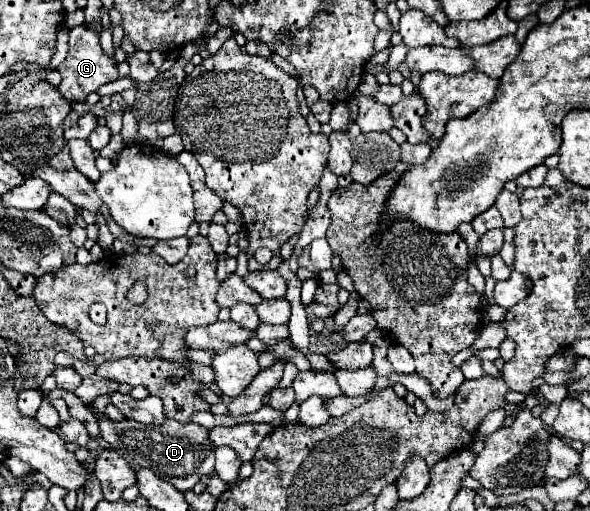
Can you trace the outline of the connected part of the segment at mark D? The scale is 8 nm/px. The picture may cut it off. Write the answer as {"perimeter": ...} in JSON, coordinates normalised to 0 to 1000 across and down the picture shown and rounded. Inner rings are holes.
{"perimeter":[[[185,818],[168,822],[171,853],[188,873],[188,881],[202,885],[219,908],[256,916],[266,932],[290,943],[300,959],[314,963],[341,939],[341,932],[354,932],[364,916],[364,873],[351,857],[351,838],[337,830],[307,830],[286,822],[273,834],[263,830],[236,830],[229,822],[192,826]]]}

